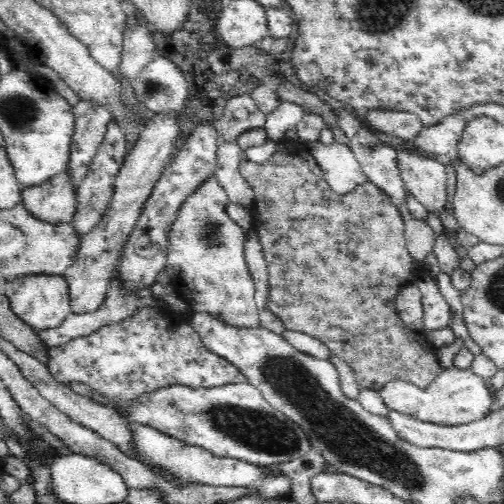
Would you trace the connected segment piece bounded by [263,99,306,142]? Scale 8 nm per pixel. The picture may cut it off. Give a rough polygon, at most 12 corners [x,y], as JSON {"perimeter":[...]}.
{"perimeter":[[280,99],[263,127],[278,142],[305,113],[302,105]]}

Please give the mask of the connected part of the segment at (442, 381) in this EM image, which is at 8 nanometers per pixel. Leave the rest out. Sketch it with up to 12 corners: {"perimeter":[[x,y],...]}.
{"perimeter":[[444,369],[424,389],[405,381],[378,390],[395,412],[454,426],[494,410],[487,381]]}

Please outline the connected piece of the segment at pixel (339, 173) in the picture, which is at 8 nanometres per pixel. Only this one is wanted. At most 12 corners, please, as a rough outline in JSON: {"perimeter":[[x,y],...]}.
{"perimeter":[[319,140],[310,152],[326,181],[348,194],[368,181],[348,144]]}

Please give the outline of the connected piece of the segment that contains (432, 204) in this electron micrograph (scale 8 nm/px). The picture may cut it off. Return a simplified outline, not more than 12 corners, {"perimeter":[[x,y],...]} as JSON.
{"perimeter":[[395,150],[405,190],[429,212],[448,200],[444,164]]}

